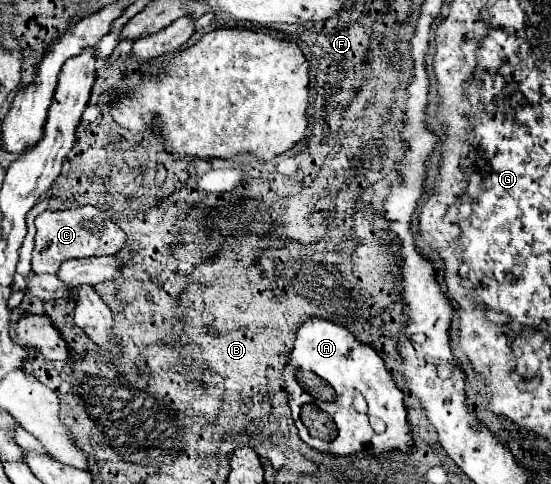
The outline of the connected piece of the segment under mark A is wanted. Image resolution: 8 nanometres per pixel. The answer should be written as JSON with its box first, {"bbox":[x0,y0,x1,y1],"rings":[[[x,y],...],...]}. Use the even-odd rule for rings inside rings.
{"bbox":[285,318,415,456],"rings":[[[307,318],[305,324],[297,328],[291,360],[285,368],[285,380],[291,392],[289,406],[299,438],[313,450],[333,456],[351,456],[361,450],[375,450],[383,454],[395,450],[401,454],[411,454],[415,450],[413,434],[407,422],[407,408],[403,404],[403,392],[393,382],[381,356],[373,348],[357,342],[355,336],[343,326],[329,320]],[[297,372],[307,372],[327,382],[337,392],[337,398],[333,402],[317,400],[303,388],[303,384],[299,384]],[[355,392],[359,392],[367,402],[365,414],[359,414],[353,408]]]}

